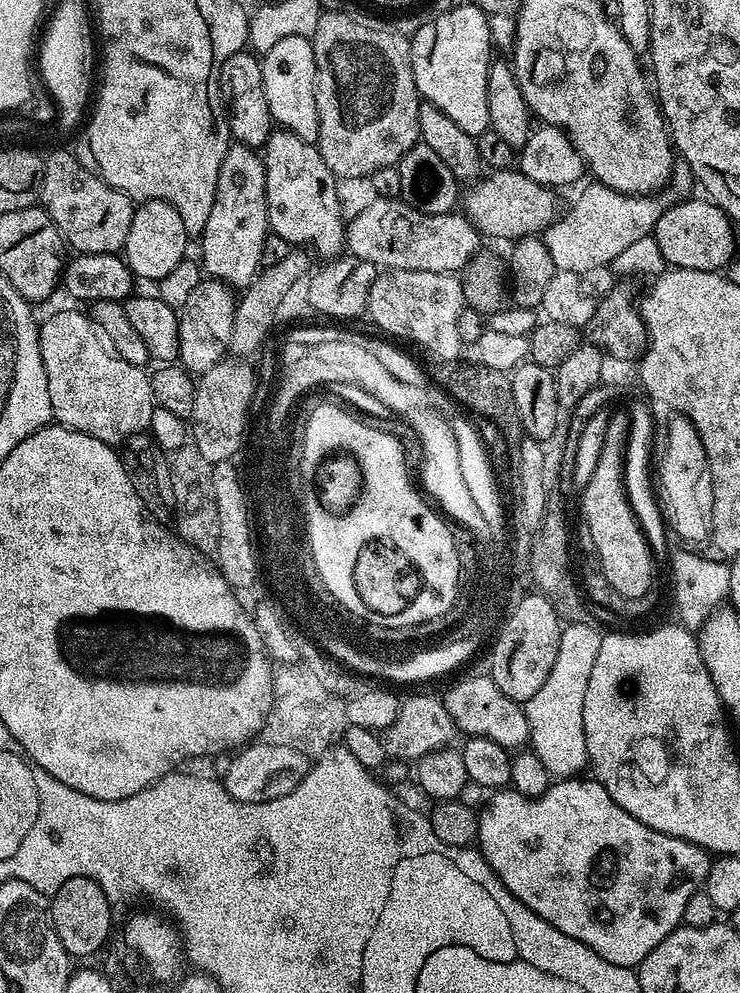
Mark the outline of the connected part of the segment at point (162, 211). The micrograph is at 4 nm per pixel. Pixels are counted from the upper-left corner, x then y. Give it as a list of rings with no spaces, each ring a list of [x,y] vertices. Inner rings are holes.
[[[145,200],[135,205],[130,222],[130,234],[122,249],[124,263],[132,271],[133,277],[159,282],[189,255],[188,240],[190,234],[182,226],[182,214],[165,200]]]

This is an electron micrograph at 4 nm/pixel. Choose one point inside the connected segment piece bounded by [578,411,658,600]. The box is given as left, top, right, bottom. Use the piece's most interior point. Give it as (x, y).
(619, 538)

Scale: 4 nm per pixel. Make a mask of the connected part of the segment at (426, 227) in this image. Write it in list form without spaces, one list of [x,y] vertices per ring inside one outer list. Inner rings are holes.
[[[402,199],[372,201],[346,224],[346,248],[357,260],[375,264],[380,270],[426,270],[427,272],[459,273],[482,248],[482,237],[465,215],[456,216],[455,211],[424,213],[405,204]]]

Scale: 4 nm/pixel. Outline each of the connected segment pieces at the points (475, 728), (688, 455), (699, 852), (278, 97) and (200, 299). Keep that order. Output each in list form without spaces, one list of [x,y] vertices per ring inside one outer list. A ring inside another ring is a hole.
[[[491,675],[472,676],[469,680],[454,685],[448,693],[443,693],[442,699],[450,718],[465,737],[490,738],[509,750],[529,743],[527,711],[517,701],[506,698],[506,694],[502,694],[502,690],[498,690],[492,681]]]
[[[676,414],[668,424],[668,445],[660,460],[660,484],[672,511],[670,528],[684,540],[692,544],[708,544],[712,539],[712,515],[714,514],[714,494],[712,478],[708,475],[708,455],[702,446],[698,430],[687,418]]]
[[[560,778],[552,783],[546,790],[546,794],[541,796],[523,796],[521,792],[515,790],[496,790],[491,793],[488,805],[478,812],[478,834],[475,843],[478,851],[494,870],[494,874],[506,886],[508,893],[514,898],[518,898],[534,914],[538,914],[550,926],[562,930],[570,938],[582,942],[582,946],[590,946],[598,958],[606,958],[614,966],[635,969],[658,946],[658,942],[665,940],[675,928],[684,924],[686,914],[686,902],[694,898],[696,892],[701,891],[708,883],[708,875],[712,869],[713,857],[707,848],[699,848],[697,844],[686,842],[682,838],[674,838],[670,834],[662,834],[658,830],[650,830],[638,818],[626,814],[610,794],[606,794],[604,787],[595,778]]]
[[[306,36],[282,38],[270,50],[262,54],[262,86],[266,89],[266,106],[270,106],[273,125],[279,126],[290,134],[298,134],[298,138],[315,142],[318,138],[318,102],[316,101],[316,63],[314,62],[314,46]]]
[[[208,278],[198,284],[189,300],[178,310],[179,363],[187,371],[202,374],[229,355],[236,304],[237,297],[233,289],[221,280]]]

